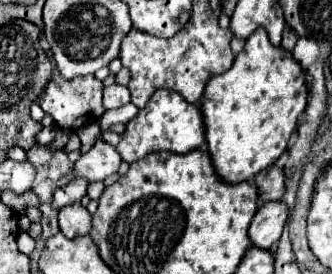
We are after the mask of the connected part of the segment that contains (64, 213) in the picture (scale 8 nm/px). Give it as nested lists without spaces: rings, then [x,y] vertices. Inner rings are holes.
[[[72,203],[60,209],[58,213],[60,231],[64,237],[78,237],[88,235],[92,229],[92,215],[82,203]]]

